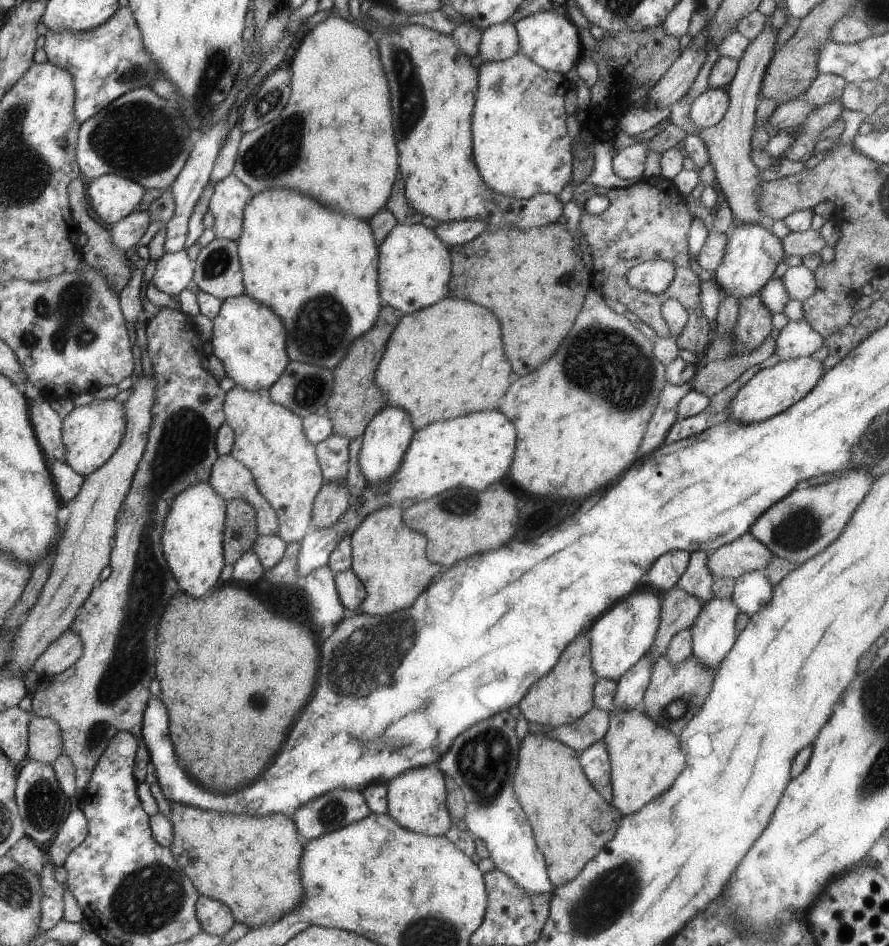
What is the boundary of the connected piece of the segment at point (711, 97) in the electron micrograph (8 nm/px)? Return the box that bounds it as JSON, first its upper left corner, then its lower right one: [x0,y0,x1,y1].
[690,87,730,129]

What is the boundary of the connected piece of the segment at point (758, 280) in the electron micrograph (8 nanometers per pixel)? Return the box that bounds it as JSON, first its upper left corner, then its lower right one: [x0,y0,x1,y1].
[712,224,784,300]

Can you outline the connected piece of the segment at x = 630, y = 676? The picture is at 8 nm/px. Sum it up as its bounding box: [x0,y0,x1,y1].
[610,653,653,711]

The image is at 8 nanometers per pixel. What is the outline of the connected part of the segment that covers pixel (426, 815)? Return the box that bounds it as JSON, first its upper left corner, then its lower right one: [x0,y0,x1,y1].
[387,766,454,836]

